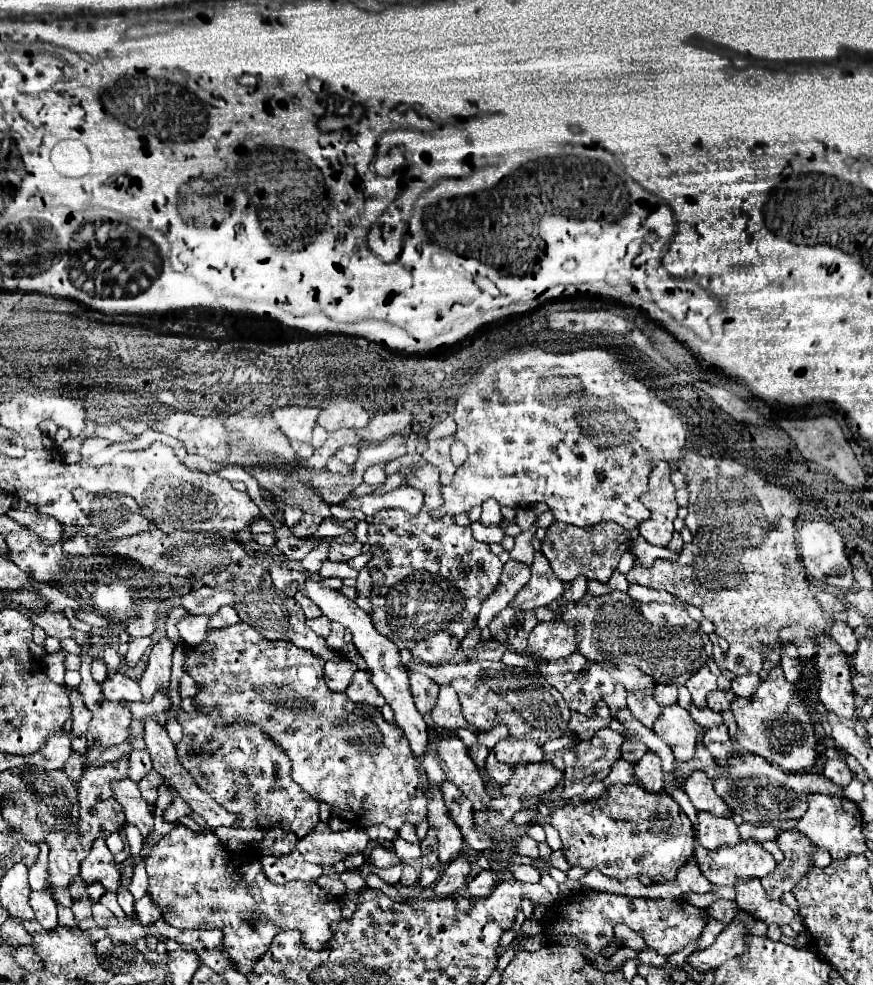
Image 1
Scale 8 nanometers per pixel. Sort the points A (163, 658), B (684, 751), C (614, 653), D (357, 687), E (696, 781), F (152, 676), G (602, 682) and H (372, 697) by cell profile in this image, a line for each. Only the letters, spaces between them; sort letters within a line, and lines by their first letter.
A F
B
C
D H
E
G

